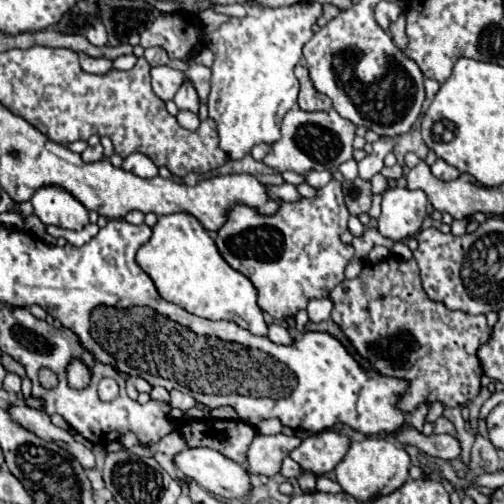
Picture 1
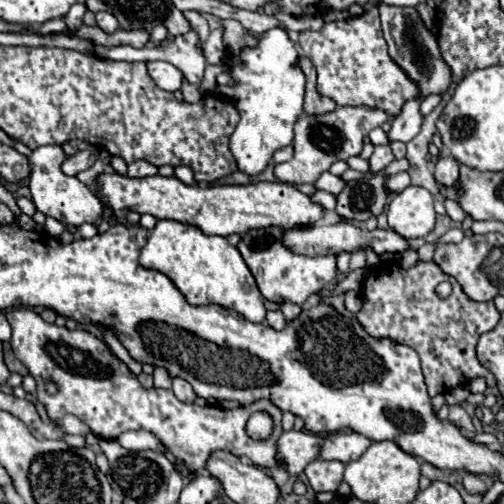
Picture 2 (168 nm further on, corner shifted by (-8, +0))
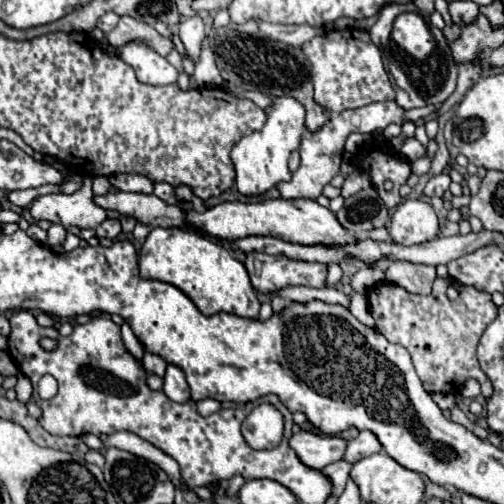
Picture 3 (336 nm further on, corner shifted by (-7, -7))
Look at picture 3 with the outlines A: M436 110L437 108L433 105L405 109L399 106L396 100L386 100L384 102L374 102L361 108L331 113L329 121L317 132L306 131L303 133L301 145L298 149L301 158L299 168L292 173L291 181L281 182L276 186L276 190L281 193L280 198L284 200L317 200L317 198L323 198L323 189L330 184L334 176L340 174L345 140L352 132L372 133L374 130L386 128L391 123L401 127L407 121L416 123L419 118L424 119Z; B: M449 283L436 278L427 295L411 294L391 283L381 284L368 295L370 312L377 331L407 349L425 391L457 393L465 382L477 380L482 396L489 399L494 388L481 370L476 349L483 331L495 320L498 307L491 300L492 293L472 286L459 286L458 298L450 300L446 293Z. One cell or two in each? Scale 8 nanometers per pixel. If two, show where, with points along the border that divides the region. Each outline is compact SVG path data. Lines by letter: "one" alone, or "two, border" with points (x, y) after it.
A: one
B: one

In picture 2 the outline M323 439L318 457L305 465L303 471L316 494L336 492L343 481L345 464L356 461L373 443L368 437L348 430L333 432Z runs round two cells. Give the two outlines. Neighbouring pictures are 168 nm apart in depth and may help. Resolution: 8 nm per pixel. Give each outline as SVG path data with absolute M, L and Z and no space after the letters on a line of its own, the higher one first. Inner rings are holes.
M348 430L333 432L323 436L323 439L318 457L325 461L340 461L344 464L356 461L373 443L368 437Z
M317 457L305 465L303 472L306 474L312 490L317 494L319 492L336 492L337 487L343 481L344 471L344 463L325 461Z

